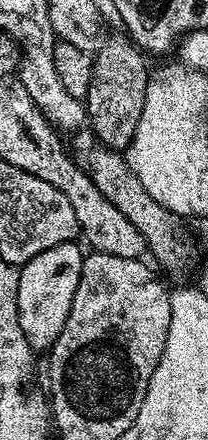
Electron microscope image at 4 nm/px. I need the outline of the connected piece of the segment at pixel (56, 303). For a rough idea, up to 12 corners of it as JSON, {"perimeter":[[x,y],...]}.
{"perimeter":[[75,241],[18,270],[18,324],[47,352],[70,316],[85,251]]}

